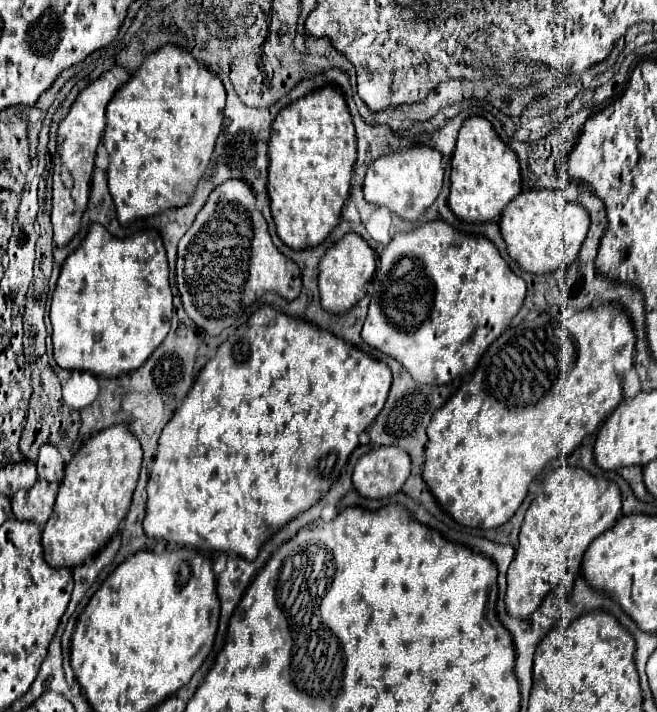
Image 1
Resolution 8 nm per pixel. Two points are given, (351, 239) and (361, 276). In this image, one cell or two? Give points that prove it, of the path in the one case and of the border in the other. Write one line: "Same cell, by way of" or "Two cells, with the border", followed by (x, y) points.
Same cell, by way of (356, 269)

